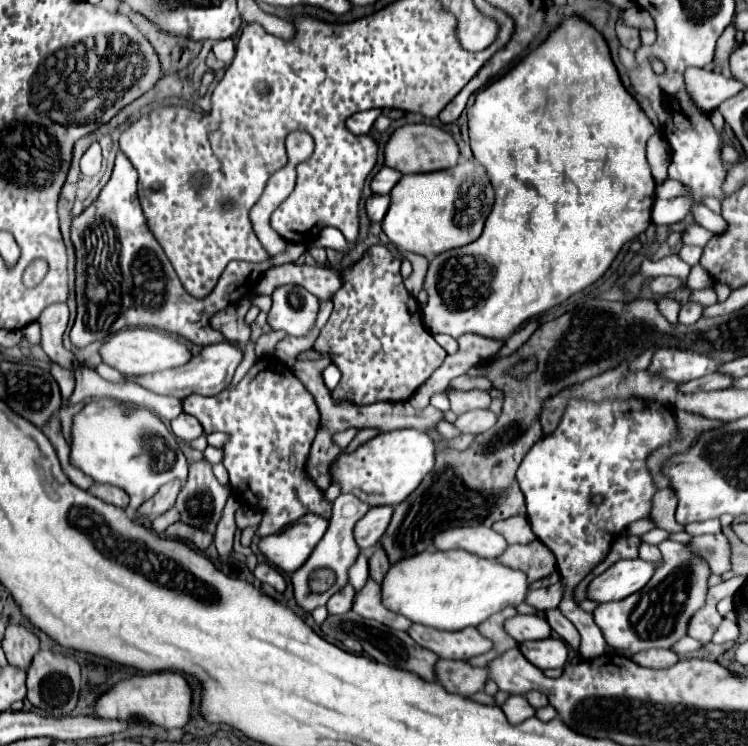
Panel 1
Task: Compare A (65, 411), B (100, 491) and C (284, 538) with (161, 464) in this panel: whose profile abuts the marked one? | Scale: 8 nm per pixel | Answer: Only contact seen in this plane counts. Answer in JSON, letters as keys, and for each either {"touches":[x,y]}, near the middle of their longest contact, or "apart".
{"A":{"touches":[72,418]},"B":{"touches":[118,487]},"C":"apart"}

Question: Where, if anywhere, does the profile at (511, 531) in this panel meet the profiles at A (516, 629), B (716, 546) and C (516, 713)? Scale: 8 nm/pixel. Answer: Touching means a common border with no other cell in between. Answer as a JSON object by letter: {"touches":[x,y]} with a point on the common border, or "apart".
{"A":"apart","B":"apart","C":"apart"}

